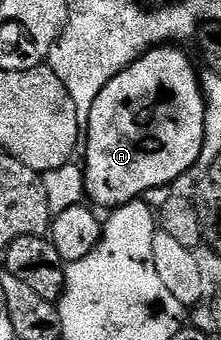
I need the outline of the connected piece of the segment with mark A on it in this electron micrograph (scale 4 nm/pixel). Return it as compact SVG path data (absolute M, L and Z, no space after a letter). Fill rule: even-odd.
M184 48L149 49L99 91L99 99L95 99L91 107L87 136L83 141L85 192L94 206L102 205L105 211L112 211L119 205L144 198L148 189L172 186L173 181L196 166L205 142L205 95L201 92L199 69L181 49Z

